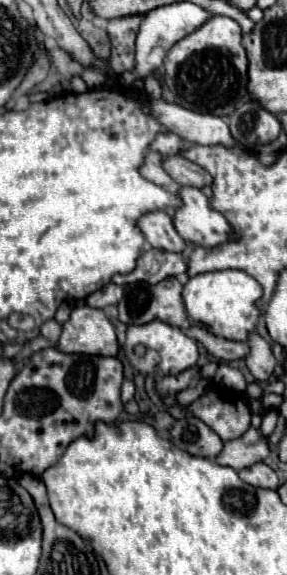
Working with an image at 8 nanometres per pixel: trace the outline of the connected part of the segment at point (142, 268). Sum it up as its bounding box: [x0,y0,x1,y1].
[113,249,187,285]

